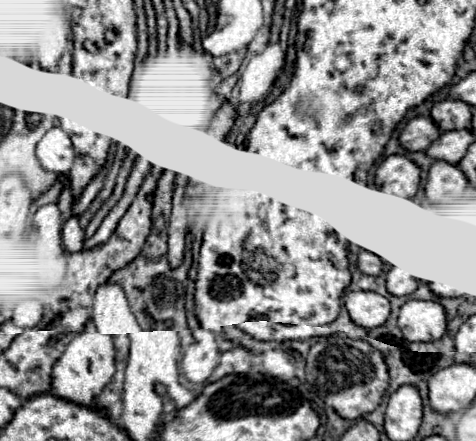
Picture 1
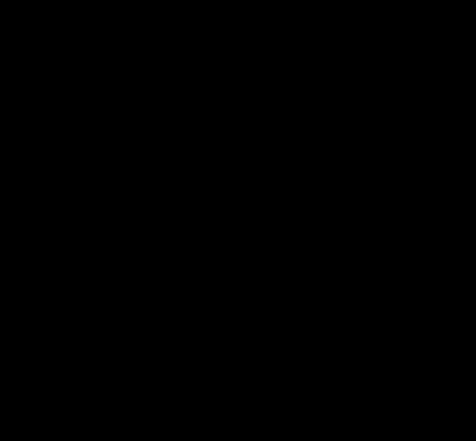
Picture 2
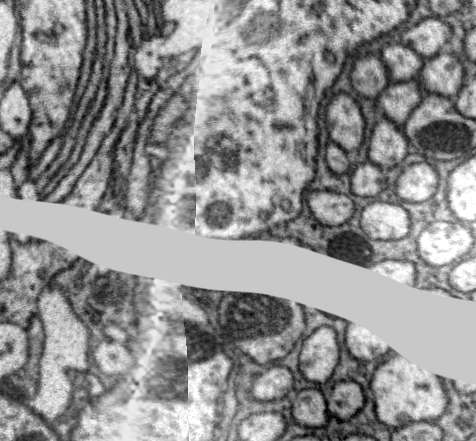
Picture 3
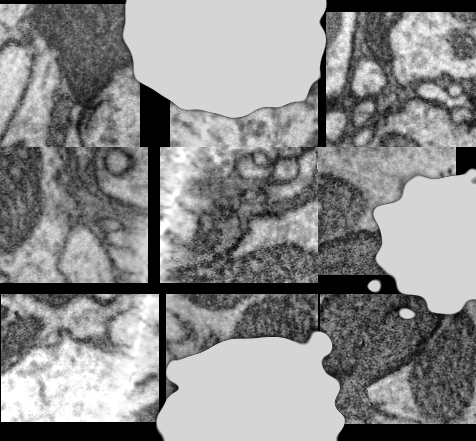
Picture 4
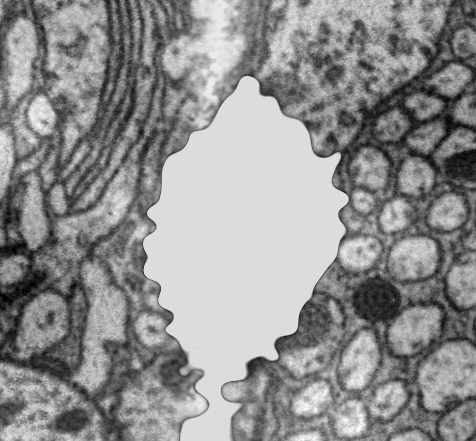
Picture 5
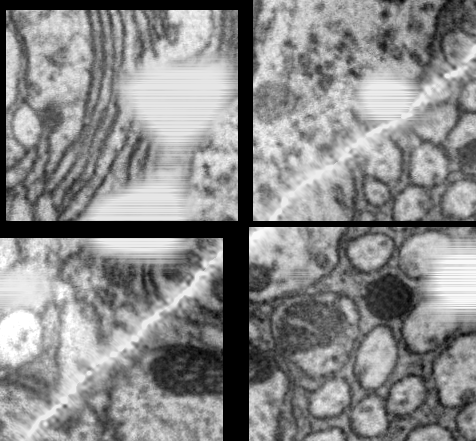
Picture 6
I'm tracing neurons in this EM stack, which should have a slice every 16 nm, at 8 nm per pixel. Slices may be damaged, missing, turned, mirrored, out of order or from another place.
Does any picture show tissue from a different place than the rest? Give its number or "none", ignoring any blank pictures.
4

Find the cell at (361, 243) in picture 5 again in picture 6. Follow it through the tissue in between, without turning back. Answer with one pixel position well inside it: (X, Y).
(368, 254)

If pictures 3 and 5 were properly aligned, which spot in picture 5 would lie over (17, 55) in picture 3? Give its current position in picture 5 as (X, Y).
(40, 67)

